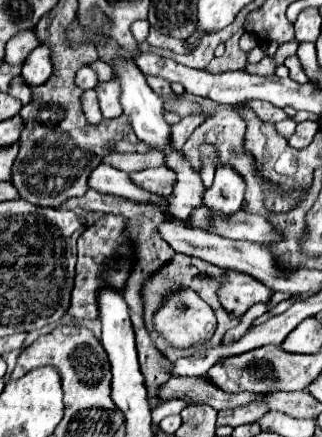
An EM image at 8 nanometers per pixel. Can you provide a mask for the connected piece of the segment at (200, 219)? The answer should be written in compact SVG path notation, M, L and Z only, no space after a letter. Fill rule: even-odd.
M202 203L202 207L194 209L194 215L190 215L190 225L200 227L200 229L210 227L210 223L206 223L206 205L204 203Z

